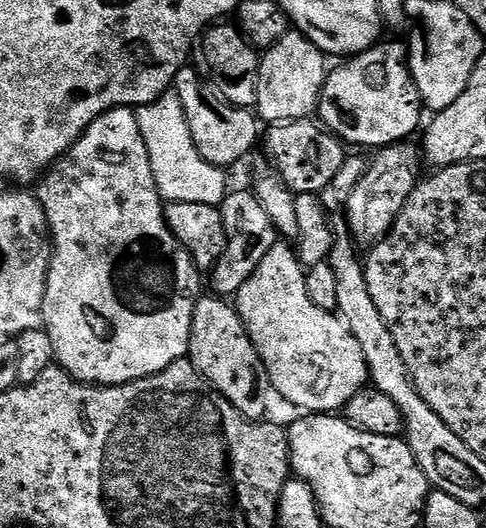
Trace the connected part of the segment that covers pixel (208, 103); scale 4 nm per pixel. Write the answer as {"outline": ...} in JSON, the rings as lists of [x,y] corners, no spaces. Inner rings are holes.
{"outline":[[[190,64],[183,66],[181,72],[174,77],[173,85],[184,108],[184,116],[188,120],[188,132],[192,132],[196,152],[200,152],[200,156],[204,156],[208,164],[231,168],[230,166],[236,165],[257,142],[259,145],[259,119],[247,107],[233,106],[231,102],[224,100],[224,96],[219,94],[217,88],[205,77],[202,79],[192,66]]]}

